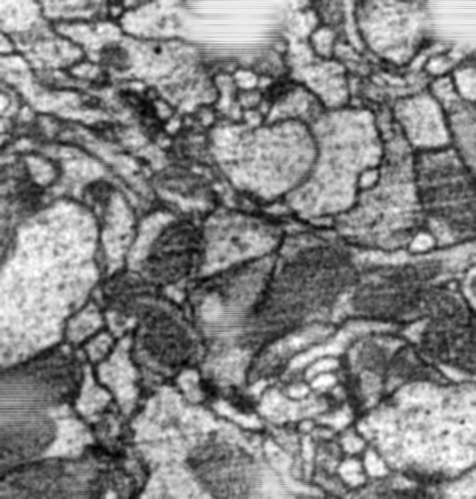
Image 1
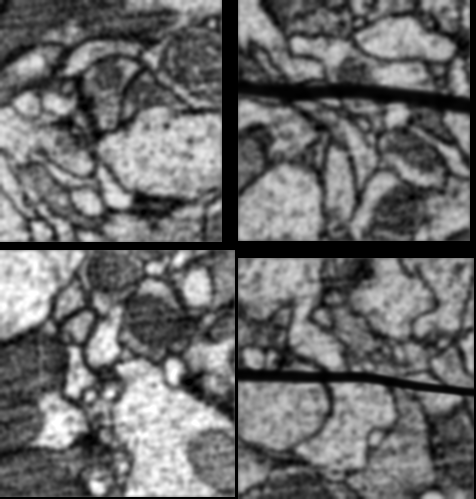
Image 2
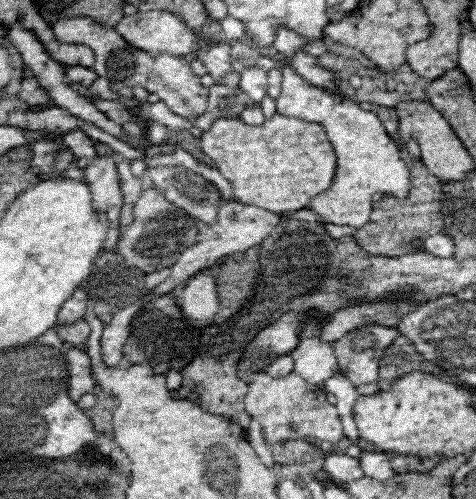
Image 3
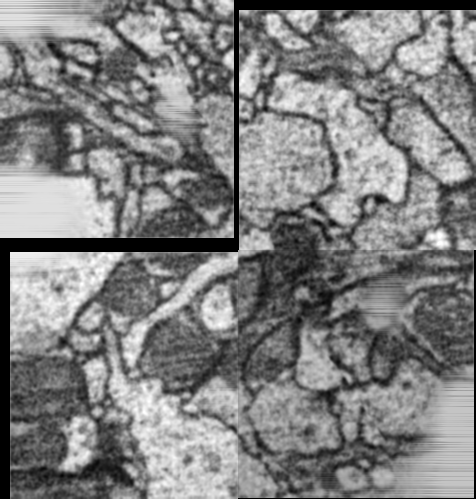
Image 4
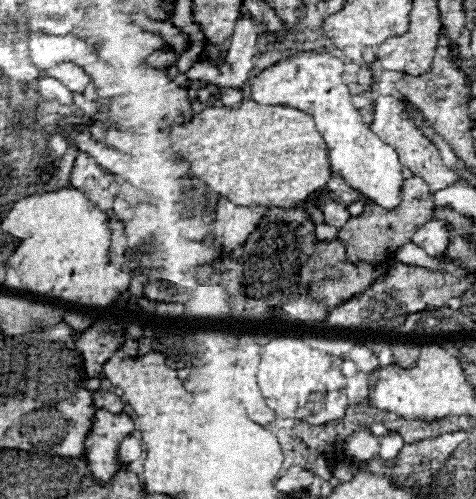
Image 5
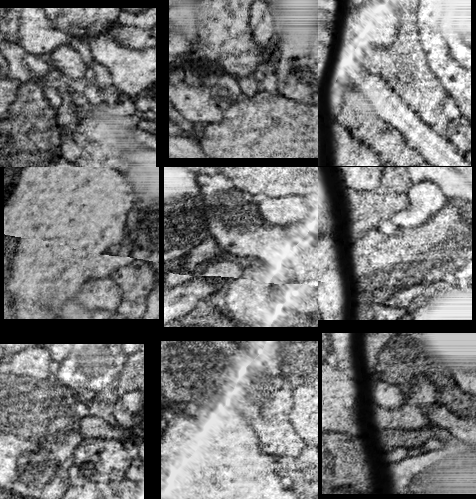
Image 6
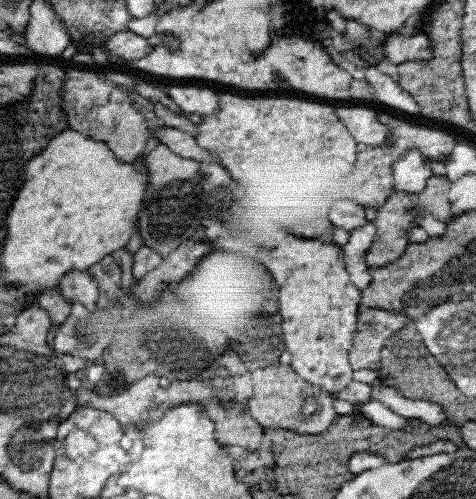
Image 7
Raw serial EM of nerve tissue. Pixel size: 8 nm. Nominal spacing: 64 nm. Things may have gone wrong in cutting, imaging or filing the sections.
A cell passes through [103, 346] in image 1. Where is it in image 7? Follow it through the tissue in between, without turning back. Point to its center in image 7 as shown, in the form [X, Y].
[52, 302]

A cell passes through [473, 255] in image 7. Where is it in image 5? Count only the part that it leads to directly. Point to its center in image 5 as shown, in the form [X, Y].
[406, 290]

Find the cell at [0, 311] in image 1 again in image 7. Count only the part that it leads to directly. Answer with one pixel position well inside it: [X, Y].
[77, 203]

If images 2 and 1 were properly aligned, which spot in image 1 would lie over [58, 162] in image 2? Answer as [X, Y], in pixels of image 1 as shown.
[323, 436]

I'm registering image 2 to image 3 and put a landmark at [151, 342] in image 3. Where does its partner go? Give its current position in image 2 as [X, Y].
[148, 331]

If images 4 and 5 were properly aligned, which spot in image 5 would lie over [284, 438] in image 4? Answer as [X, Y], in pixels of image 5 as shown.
[292, 402]

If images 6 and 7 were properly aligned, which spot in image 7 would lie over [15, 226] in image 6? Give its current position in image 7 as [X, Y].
[26, 223]

